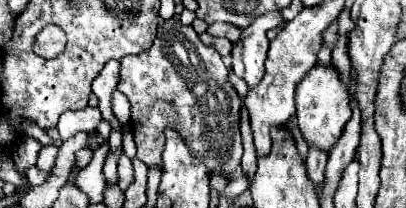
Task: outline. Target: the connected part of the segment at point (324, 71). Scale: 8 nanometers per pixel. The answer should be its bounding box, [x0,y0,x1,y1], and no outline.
[296,65,352,153]

